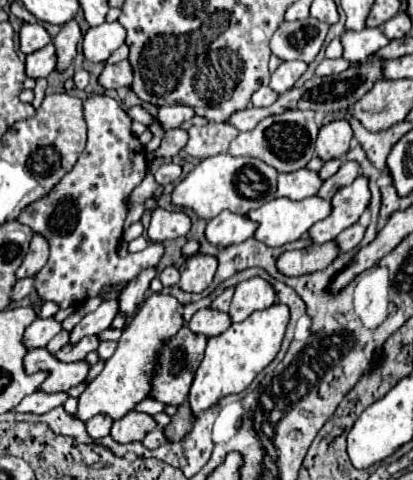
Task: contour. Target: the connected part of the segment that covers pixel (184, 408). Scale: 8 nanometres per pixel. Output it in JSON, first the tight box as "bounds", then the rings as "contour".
{"bounds":[164,402,194,442],"contour":[[[188,402],[178,406],[178,412],[172,416],[170,424],[164,428],[164,436],[168,438],[168,442],[178,442],[182,440],[194,426],[194,416],[190,412]]]}

